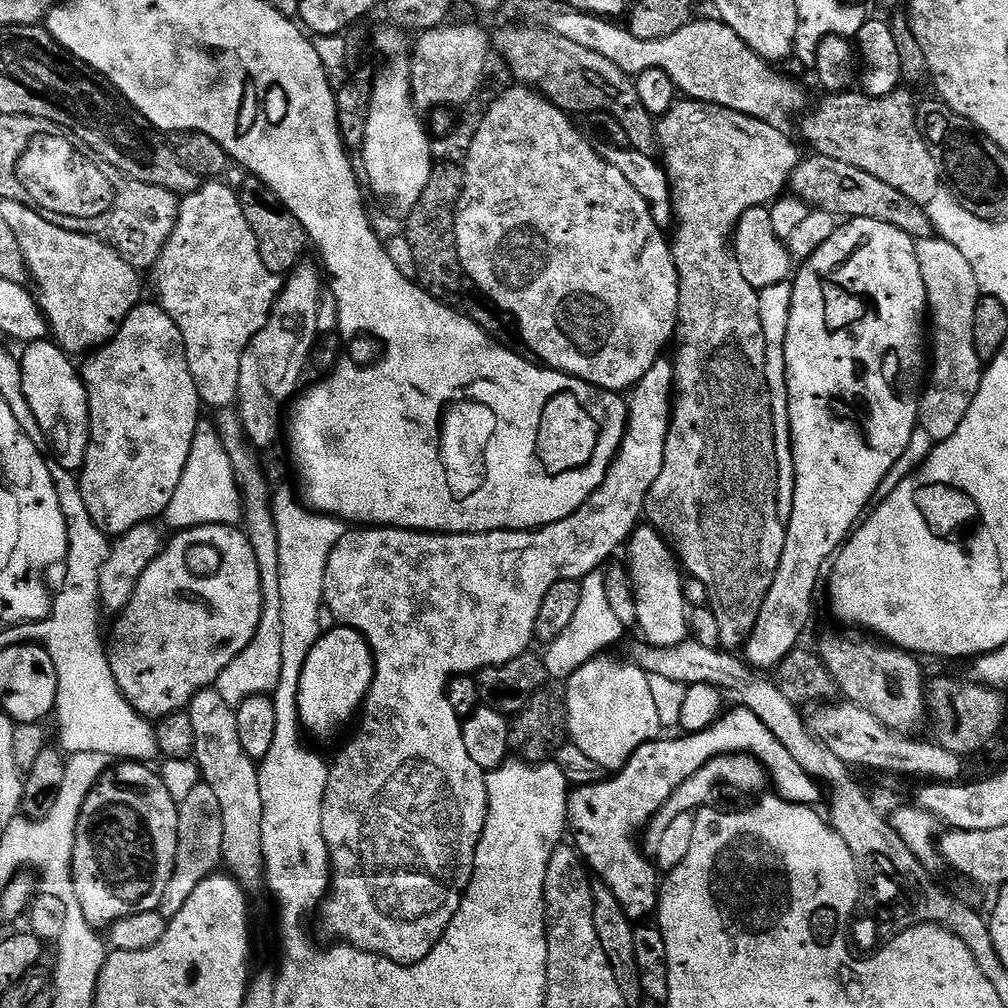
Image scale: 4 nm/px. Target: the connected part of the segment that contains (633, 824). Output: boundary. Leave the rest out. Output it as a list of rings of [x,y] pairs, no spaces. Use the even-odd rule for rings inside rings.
[[[732,706],[723,713],[708,729],[692,735],[680,734],[677,740],[661,738],[644,744],[628,759],[628,763],[619,769],[609,780],[600,780],[597,784],[584,784],[581,788],[573,787],[568,794],[568,828],[576,835],[574,847],[586,861],[593,873],[600,875],[599,883],[614,894],[614,898],[622,906],[629,920],[639,922],[658,908],[658,877],[653,861],[644,854],[641,848],[641,837],[648,824],[658,814],[664,803],[670,798],[678,786],[682,786],[691,775],[697,774],[712,759],[719,756],[748,753],[762,764],[770,777],[771,787],[775,795],[794,805],[815,807],[824,800],[821,783],[811,777],[799,765],[788,749],[770,732],[766,723],[754,714],[754,710]]]

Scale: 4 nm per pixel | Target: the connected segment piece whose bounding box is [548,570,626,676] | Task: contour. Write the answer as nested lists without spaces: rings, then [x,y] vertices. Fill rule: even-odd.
[[[597,570],[581,580],[582,599],[574,619],[566,630],[556,639],[551,641],[550,658],[548,657],[549,673],[556,676],[569,676],[580,669],[586,662],[594,657],[609,651],[610,647],[618,643],[626,634],[626,629],[610,606],[607,596],[606,575]]]

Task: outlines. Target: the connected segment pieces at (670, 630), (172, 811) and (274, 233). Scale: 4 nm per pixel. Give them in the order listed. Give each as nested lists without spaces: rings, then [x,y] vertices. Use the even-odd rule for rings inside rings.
[[[638,526],[630,533],[626,545],[626,569],[632,580],[633,598],[637,604],[638,632],[643,639],[658,647],[676,647],[689,639],[690,607],[684,596],[685,577],[676,553],[651,526]]]
[[[116,762],[109,772],[97,778],[90,787],[90,796],[86,798],[77,820],[77,832],[74,838],[72,874],[73,890],[80,907],[83,923],[91,924],[97,930],[107,929],[122,918],[134,914],[154,912],[166,900],[168,883],[176,865],[176,839],[178,838],[178,802],[170,798],[170,790],[152,772],[144,762]]]
[[[249,175],[248,180],[238,184],[238,195],[242,214],[246,214],[246,222],[250,222],[250,230],[254,230],[256,241],[262,254],[262,262],[266,262],[266,270],[270,270],[274,275],[283,277],[285,274],[291,274],[296,269],[297,264],[305,259],[304,247],[309,247],[310,241],[308,235],[304,232],[302,222],[290,214],[290,210],[262,182],[254,175]]]

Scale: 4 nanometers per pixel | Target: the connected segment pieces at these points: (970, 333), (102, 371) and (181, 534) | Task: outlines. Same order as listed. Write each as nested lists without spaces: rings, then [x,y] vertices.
[[[935,235],[925,240],[916,241],[916,257],[922,270],[922,282],[928,295],[927,311],[930,313],[930,375],[926,387],[920,397],[920,418],[918,427],[930,434],[933,442],[950,438],[962,426],[962,418],[966,418],[966,410],[970,410],[970,402],[978,394],[978,386],[982,375],[982,363],[974,344],[974,316],[982,293],[974,278],[974,270],[970,270],[970,262],[950,242],[941,240]]]
[[[141,302],[137,304],[134,310],[130,310],[130,314],[124,319],[119,330],[116,331],[116,337],[108,341],[103,348],[95,349],[85,360],[88,361],[85,362],[84,368],[82,364],[82,379],[84,388],[88,392],[90,435],[88,437],[88,454],[84,458],[84,467],[78,473],[80,496],[84,499],[84,508],[88,511],[93,526],[98,531],[112,536],[111,538],[119,538],[122,534],[134,530],[134,526],[155,521],[157,519],[155,516],[163,517],[167,513],[170,502],[174,498],[174,490],[178,490],[178,481],[182,478],[182,470],[186,470],[186,458],[190,458],[190,446],[194,442],[196,428],[202,422],[202,416],[200,416],[202,405],[198,390],[194,386],[194,378],[190,374],[182,334],[176,323],[170,318],[170,314],[166,314],[159,303],[147,304],[147,302]]]
[[[215,524],[214,526],[198,526],[197,528],[186,528],[175,533],[176,536],[167,541],[164,549],[146,566],[142,578],[138,578],[134,594],[130,602],[124,607],[123,612],[115,617],[116,625],[112,628],[112,641],[107,641],[106,651],[108,654],[108,665],[110,670],[114,670],[114,682],[122,690],[126,702],[134,706],[136,713],[145,720],[159,722],[166,716],[172,716],[175,712],[183,712],[191,704],[194,697],[206,688],[213,687],[217,678],[250,646],[254,634],[258,630],[260,615],[264,609],[264,595],[262,594],[262,582],[260,581],[260,571],[258,570],[258,558],[254,558],[254,546],[249,542],[247,535],[239,527],[229,526],[226,524]]]

